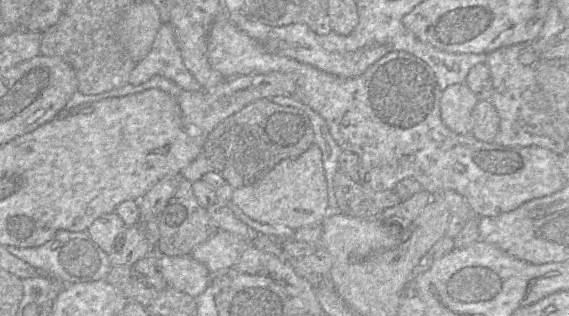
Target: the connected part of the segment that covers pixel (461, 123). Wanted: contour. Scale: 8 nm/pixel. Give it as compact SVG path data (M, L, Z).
M465 82L447 86L443 90L440 100L440 113L443 122L458 134L471 134L473 110L478 101Z

